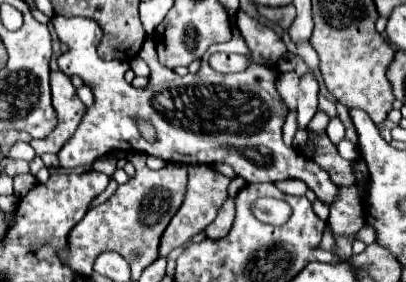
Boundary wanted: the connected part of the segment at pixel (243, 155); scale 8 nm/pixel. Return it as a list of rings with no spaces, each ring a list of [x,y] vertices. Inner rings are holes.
[[[52,16],[52,28],[56,30],[60,42],[68,44],[68,52],[62,54],[58,58],[58,68],[66,74],[66,76],[80,76],[84,80],[84,84],[88,88],[92,88],[94,92],[94,104],[88,108],[86,116],[82,118],[82,124],[78,126],[76,134],[66,142],[66,146],[58,152],[60,158],[60,166],[62,168],[88,168],[92,166],[92,162],[112,150],[136,150],[136,152],[144,152],[150,156],[158,156],[166,162],[180,162],[180,164],[216,164],[216,162],[224,162],[230,164],[236,174],[240,178],[244,178],[246,182],[278,182],[278,180],[288,180],[288,178],[300,178],[304,180],[320,200],[324,200],[326,204],[332,204],[332,200],[338,194],[338,188],[330,182],[330,176],[318,168],[318,164],[314,164],[312,160],[304,158],[300,152],[288,148],[282,142],[282,124],[288,116],[288,108],[284,106],[282,98],[276,92],[276,72],[272,68],[260,66],[260,64],[252,64],[246,72],[238,72],[238,74],[220,74],[214,72],[208,66],[208,58],[214,52],[238,52],[238,54],[248,54],[248,48],[240,36],[240,32],[236,30],[236,22],[232,16],[232,40],[224,42],[224,44],[216,44],[210,46],[208,52],[202,56],[202,66],[196,74],[188,74],[188,76],[178,76],[176,72],[168,70],[166,66],[162,66],[158,62],[158,54],[154,48],[154,40],[146,38],[144,46],[140,50],[142,60],[148,64],[150,68],[150,82],[146,88],[134,88],[132,84],[128,84],[124,80],[124,75],[129,69],[128,62],[119,60],[103,60],[96,54],[96,44],[102,38],[102,30],[94,20],[88,18],[62,18],[62,16]],[[138,122],[148,122],[152,124],[152,128],[156,130],[156,140],[148,142],[140,130],[138,130]]]

